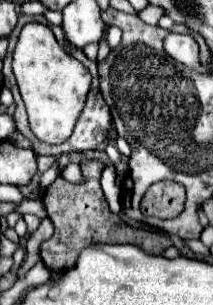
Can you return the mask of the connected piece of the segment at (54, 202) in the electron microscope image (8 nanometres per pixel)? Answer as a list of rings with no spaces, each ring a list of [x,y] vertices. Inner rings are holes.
[[[98,159],[82,161],[80,169],[84,175],[84,181],[70,183],[62,175],[58,175],[56,181],[46,189],[44,199],[42,199],[48,211],[48,217],[54,223],[54,235],[48,241],[44,241],[40,247],[40,257],[48,269],[52,271],[72,269],[78,261],[80,251],[86,245],[94,245],[94,243],[132,243],[150,255],[160,255],[166,247],[172,245],[172,241],[164,233],[132,229],[120,219],[120,215],[110,213],[102,187],[100,187],[100,175],[104,171],[102,161]]]

